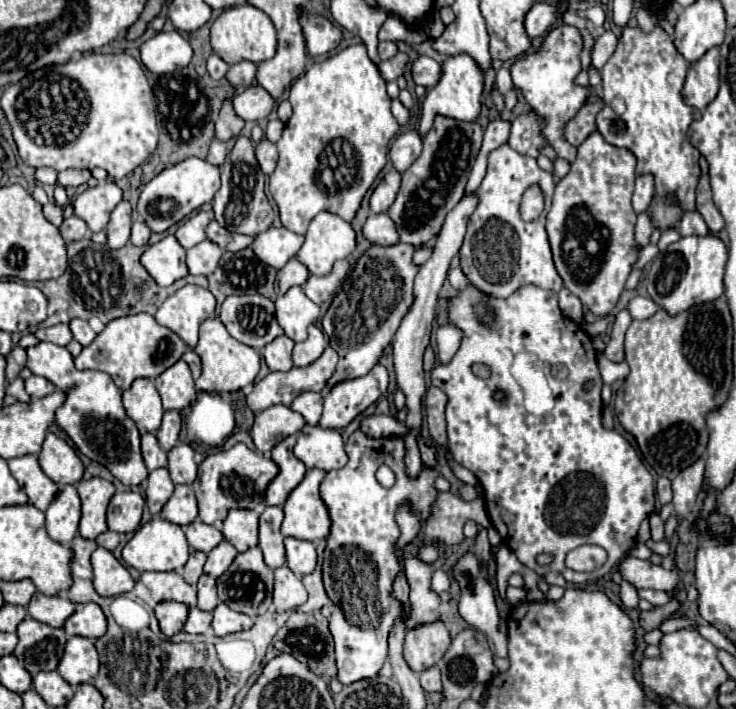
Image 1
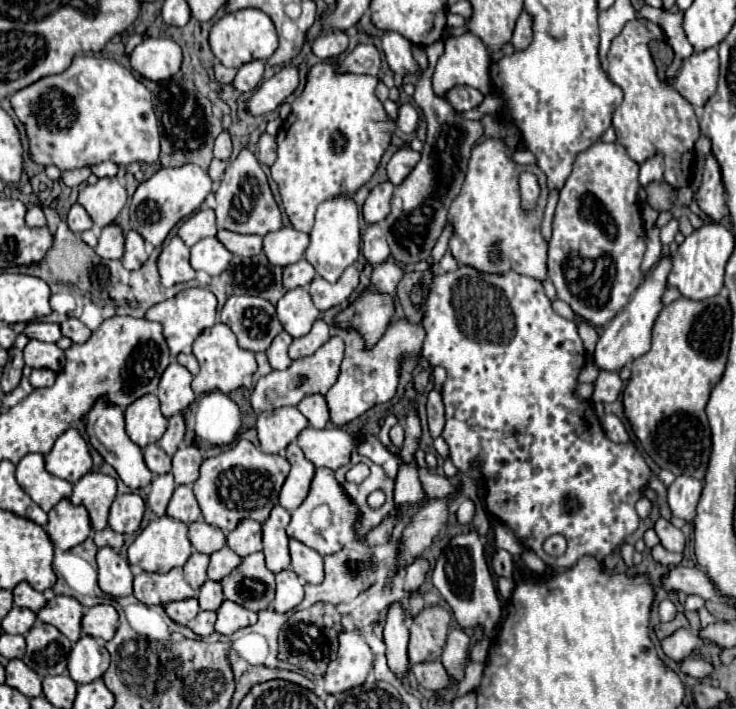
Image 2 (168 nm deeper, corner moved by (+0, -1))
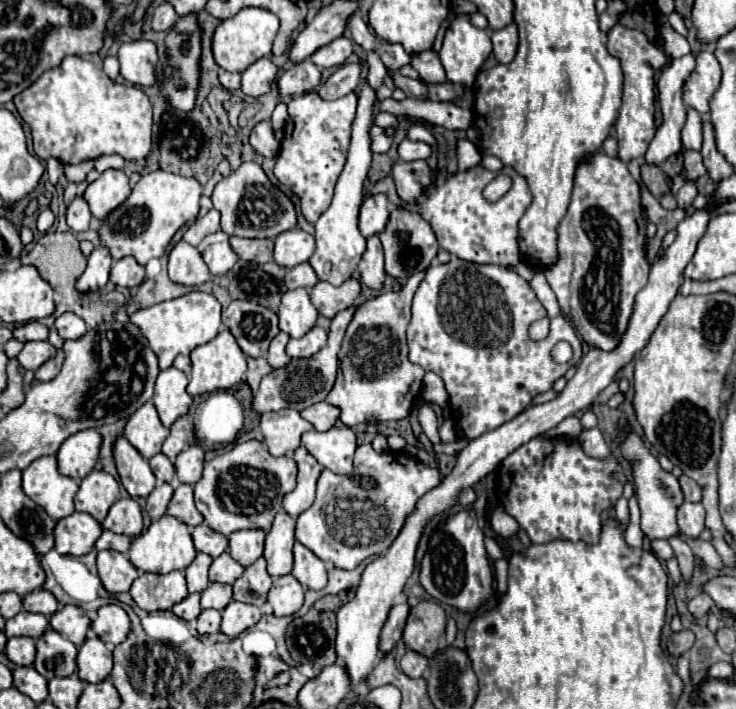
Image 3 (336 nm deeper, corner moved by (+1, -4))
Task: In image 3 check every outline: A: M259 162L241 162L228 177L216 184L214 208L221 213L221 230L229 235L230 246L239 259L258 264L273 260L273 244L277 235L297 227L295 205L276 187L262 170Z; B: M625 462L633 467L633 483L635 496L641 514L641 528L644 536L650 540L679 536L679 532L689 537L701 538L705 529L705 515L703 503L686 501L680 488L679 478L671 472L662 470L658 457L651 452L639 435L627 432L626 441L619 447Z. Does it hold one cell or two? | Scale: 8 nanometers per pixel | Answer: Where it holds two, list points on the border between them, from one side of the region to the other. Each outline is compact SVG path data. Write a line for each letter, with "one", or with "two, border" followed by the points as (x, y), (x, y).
A: two, border (229, 236), (266, 237), (273, 240)
B: two, border (685, 500), (677, 507), (675, 513), (679, 531)

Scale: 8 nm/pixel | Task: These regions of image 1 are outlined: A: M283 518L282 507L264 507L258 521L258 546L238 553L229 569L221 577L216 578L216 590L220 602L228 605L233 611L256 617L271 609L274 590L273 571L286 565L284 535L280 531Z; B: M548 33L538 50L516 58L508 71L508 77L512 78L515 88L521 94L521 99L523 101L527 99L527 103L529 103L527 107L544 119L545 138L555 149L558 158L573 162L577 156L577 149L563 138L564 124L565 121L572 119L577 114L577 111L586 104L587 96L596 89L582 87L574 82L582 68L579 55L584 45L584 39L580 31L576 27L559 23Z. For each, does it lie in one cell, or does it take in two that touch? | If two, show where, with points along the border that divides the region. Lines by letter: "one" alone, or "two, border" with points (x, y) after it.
A: two, border (258, 546), (264, 562), (273, 570)
B: one

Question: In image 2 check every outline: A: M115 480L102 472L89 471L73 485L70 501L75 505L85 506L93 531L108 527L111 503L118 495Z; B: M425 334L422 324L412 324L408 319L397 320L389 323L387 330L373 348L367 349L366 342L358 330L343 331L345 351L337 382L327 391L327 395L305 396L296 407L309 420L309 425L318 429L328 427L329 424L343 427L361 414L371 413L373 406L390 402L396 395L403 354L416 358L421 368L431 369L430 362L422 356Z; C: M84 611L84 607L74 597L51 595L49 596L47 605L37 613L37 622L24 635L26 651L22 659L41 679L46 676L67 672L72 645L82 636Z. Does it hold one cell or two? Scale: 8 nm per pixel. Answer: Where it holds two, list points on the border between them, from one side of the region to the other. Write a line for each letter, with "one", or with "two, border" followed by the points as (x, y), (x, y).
A: one
B: two, border (324, 395), (328, 409), (330, 423)
C: two, border (38, 619), (54, 625), (72, 644)

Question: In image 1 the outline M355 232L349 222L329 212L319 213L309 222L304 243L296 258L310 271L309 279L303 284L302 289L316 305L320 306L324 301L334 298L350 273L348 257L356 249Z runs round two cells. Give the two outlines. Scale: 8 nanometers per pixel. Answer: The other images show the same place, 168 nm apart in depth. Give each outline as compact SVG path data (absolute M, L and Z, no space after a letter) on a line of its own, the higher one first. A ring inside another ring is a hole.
M322 212L309 222L296 258L310 274L328 275L334 263L348 259L356 249L355 230L333 213Z
M341 259L334 263L328 275L310 274L309 279L302 286L305 295L319 306L324 301L334 298L350 273L350 268L348 259Z

